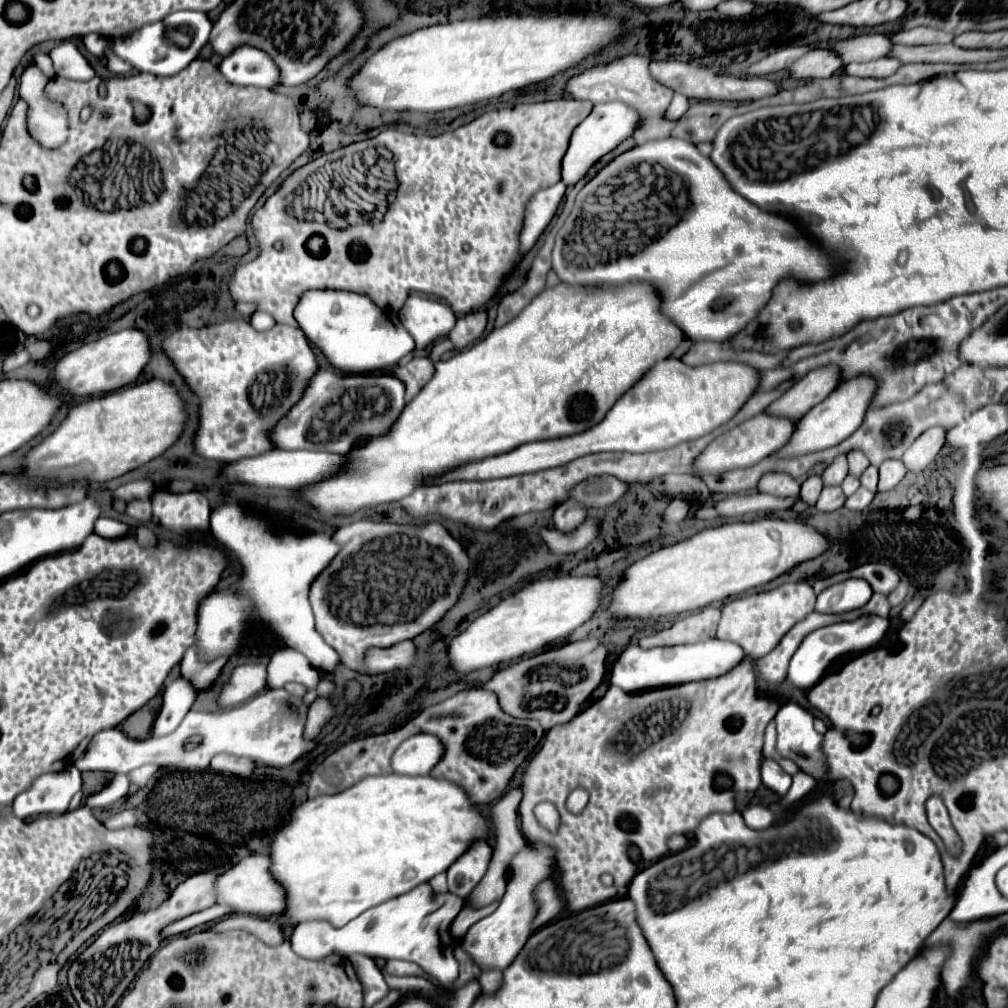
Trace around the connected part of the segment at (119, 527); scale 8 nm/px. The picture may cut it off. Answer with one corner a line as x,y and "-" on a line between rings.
100,517
94,525
94,531
106,539
118,539
122,535
128,533
128,525
116,519
108,519
108,517

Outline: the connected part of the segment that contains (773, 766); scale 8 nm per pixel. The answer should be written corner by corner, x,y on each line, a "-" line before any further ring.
764,757
762,759
762,781
768,789
772,789
778,795
786,795
786,791
790,789
792,777
778,765
776,759
772,757

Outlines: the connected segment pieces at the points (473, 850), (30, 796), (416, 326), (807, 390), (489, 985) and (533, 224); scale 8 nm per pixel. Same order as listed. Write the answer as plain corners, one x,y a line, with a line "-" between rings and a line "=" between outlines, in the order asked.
476,839
470,843
470,847
450,865
448,873
448,889
466,899
472,889
480,883
484,877
488,863
490,863
490,853
492,849
488,847
486,841
=
68,765
58,773
46,773
36,783
16,797
13,814
21,819
40,813
64,813
70,799
82,789
82,773
=
412,295
400,311
400,321
414,337
416,349
426,349
450,333
456,323
456,315
446,303
=
820,367
810,371
806,377
796,381
782,397
770,403
764,413
784,419
800,419
810,407
818,405
826,395
830,395
838,387
838,375
834,375
834,367
=
484,971
484,973
480,975
482,991
484,991
484,993
496,991
496,987
500,985
500,977
502,977
502,971
=
560,181
552,187
548,187
546,191
538,191
538,195
534,195
534,199
530,199
530,203
526,207
526,223
524,223
524,229
520,235
522,253
526,253
528,249
534,247
536,239
542,235
546,225
552,221
564,193
566,193
566,185

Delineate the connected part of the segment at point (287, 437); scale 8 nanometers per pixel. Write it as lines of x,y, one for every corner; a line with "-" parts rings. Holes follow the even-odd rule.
318,369
304,389
298,403
270,429
268,437
274,447
282,449
308,449
308,451
330,451
330,453
348,453
356,443
366,441
372,435
382,435
390,429
398,413
402,411
406,399
406,385
392,375
350,375
338,377
328,369
-
374,405
380,405
380,413
374,411

